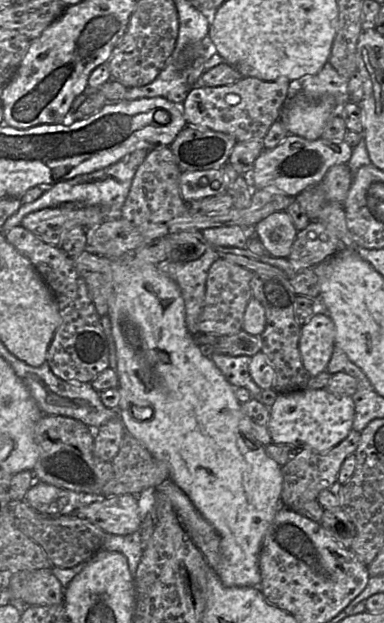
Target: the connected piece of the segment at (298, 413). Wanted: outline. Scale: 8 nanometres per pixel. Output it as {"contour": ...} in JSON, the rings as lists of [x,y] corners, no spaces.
{"contour":[[[327,388],[301,389],[279,393],[269,408],[268,429],[274,444],[290,445],[325,452],[342,442],[350,433],[355,418],[355,403],[350,395],[335,395]]]}

